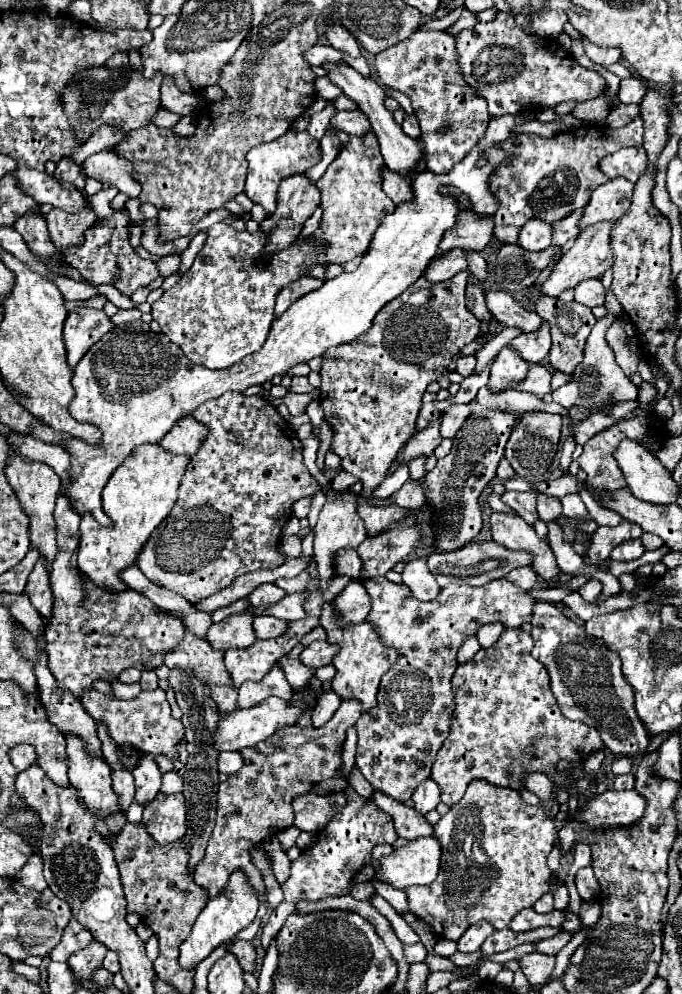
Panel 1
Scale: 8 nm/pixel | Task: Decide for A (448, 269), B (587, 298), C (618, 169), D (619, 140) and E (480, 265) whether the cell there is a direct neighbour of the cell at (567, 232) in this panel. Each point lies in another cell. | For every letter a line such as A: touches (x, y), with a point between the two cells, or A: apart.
A: apart
B: apart
C: apart
D: touches (567, 214)
E: apart

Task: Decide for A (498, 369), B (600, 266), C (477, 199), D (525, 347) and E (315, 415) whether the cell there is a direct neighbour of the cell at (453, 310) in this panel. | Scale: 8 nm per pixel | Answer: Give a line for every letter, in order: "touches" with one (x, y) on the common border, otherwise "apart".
A: apart
B: apart
C: touches (374, 318)
D: apart
E: touches (322, 410)

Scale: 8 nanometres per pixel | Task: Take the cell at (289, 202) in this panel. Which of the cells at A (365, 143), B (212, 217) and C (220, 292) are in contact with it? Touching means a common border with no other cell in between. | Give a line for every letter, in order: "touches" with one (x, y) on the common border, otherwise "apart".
A: touches (319, 192)
B: apart
C: touches (281, 250)

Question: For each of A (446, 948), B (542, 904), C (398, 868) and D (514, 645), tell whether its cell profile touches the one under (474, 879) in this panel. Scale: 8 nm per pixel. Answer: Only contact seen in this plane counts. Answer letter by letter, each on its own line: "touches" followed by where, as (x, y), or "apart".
A: touches (447, 939)
B: touches (540, 897)
C: touches (439, 865)
D: touches (488, 782)

